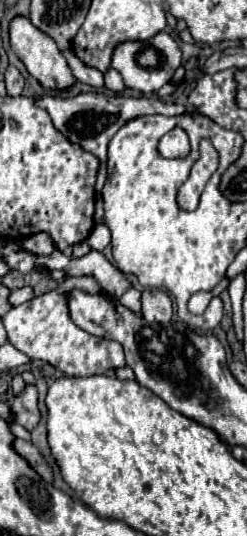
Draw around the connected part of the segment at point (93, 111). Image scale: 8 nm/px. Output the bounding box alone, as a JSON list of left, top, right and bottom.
[35,93,187,163]

